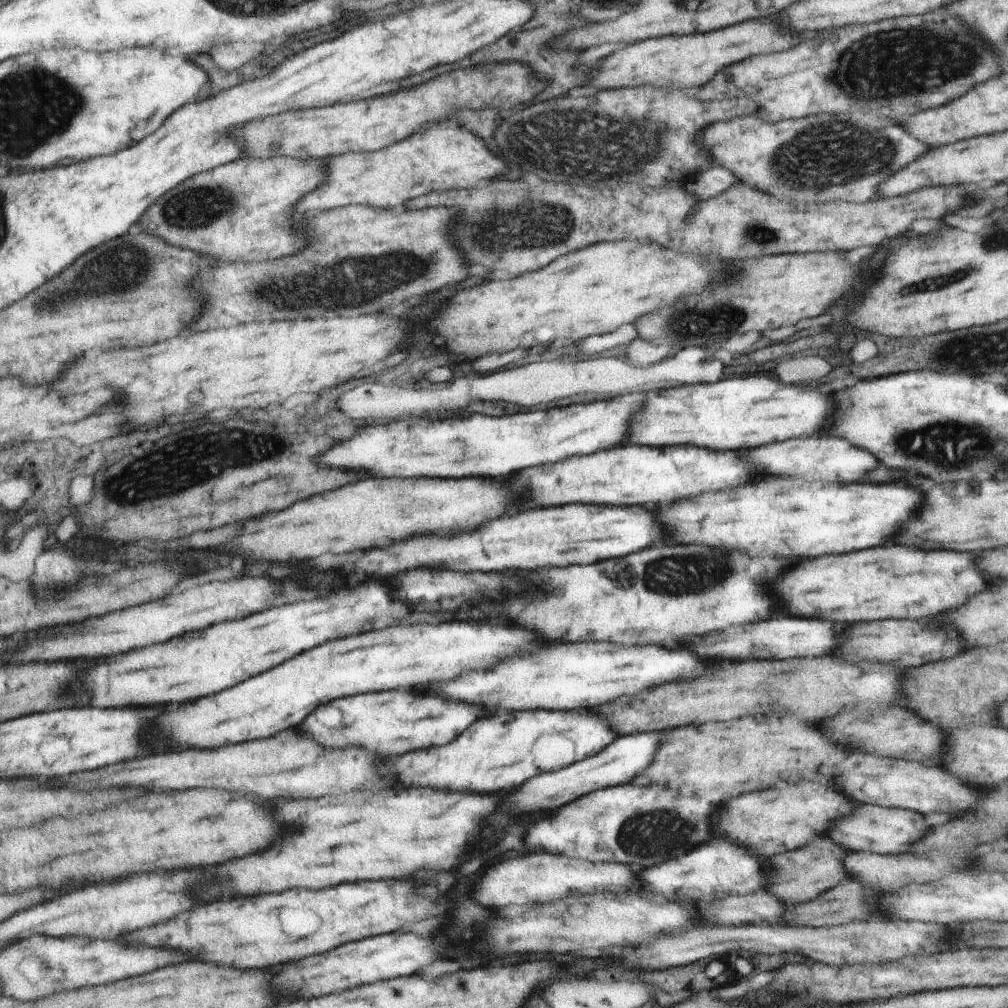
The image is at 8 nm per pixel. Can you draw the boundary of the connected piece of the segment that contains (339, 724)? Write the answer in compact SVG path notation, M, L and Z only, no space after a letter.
M393 690L381 694L351 696L335 700L335 704L325 704L323 708L319 708L319 712L307 716L307 722L303 722L299 730L303 730L303 736L315 736L315 740L319 740L319 744L327 748L361 746L381 756L401 756L407 750L411 752L447 744L479 716L481 710L469 704L463 706L445 702L439 698L415 694L411 690Z

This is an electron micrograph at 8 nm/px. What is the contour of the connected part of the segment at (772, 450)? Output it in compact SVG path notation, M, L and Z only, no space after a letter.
M809 436L807 442L785 442L781 444L765 444L759 448L755 448L753 452L747 450L747 456L751 456L751 460L755 460L755 468L759 468L759 472L763 474L771 474L771 476L785 476L785 478L801 478L801 480L817 480L817 482L831 482L831 484L849 484L849 482L857 482L863 478L863 474L875 466L877 462L873 460L871 454L853 448L851 444L847 444L845 440L837 440L837 438L829 438L829 436Z

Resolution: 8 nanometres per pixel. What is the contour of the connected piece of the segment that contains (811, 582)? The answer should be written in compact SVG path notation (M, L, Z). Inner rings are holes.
M883 546L863 552L847 552L843 556L819 556L819 560L799 560L799 568L791 568L779 584L779 592L787 596L783 600L783 612L797 618L821 618L829 622L867 622L867 620L921 620L923 616L933 616L937 612L949 610L963 604L971 594L983 590L983 580L973 568L975 560L969 554L957 552L923 552L915 548Z

